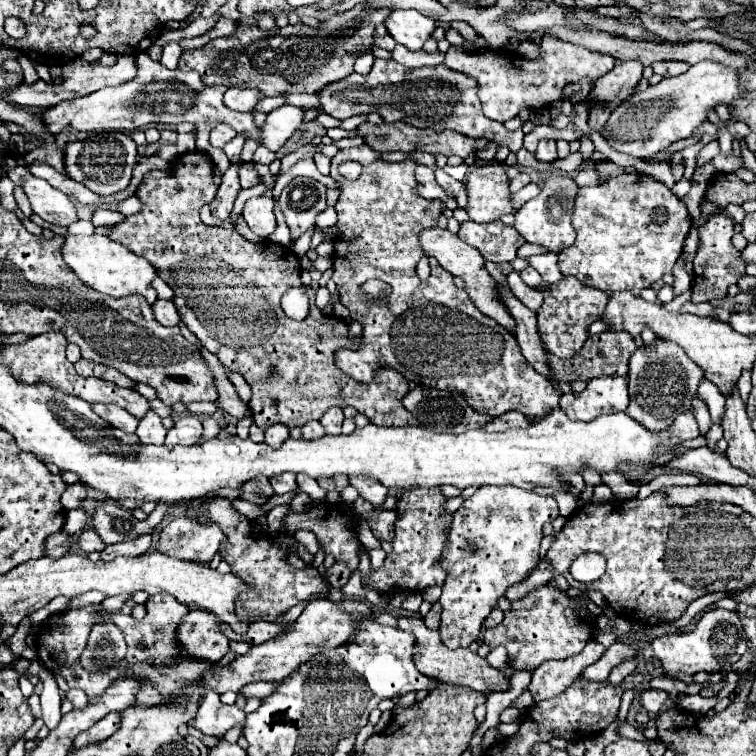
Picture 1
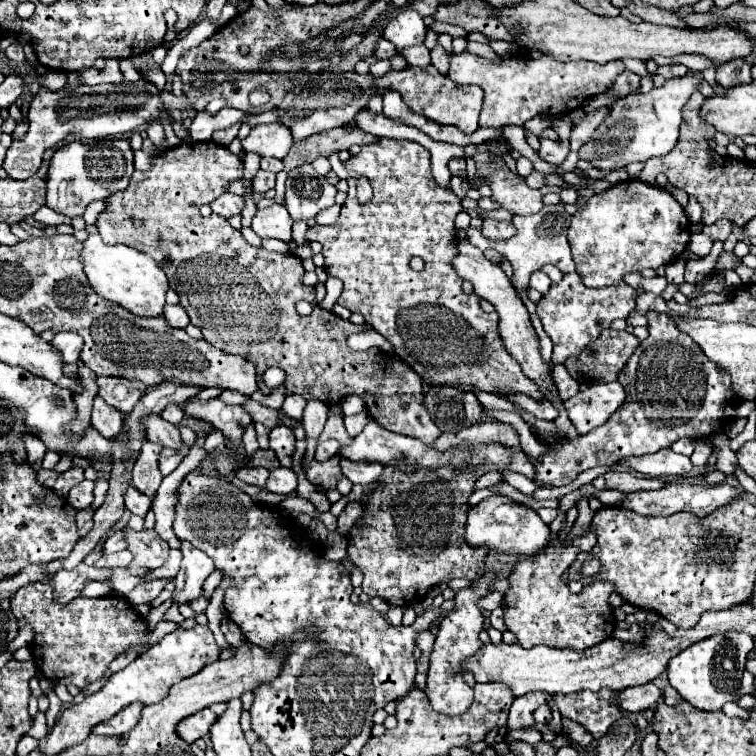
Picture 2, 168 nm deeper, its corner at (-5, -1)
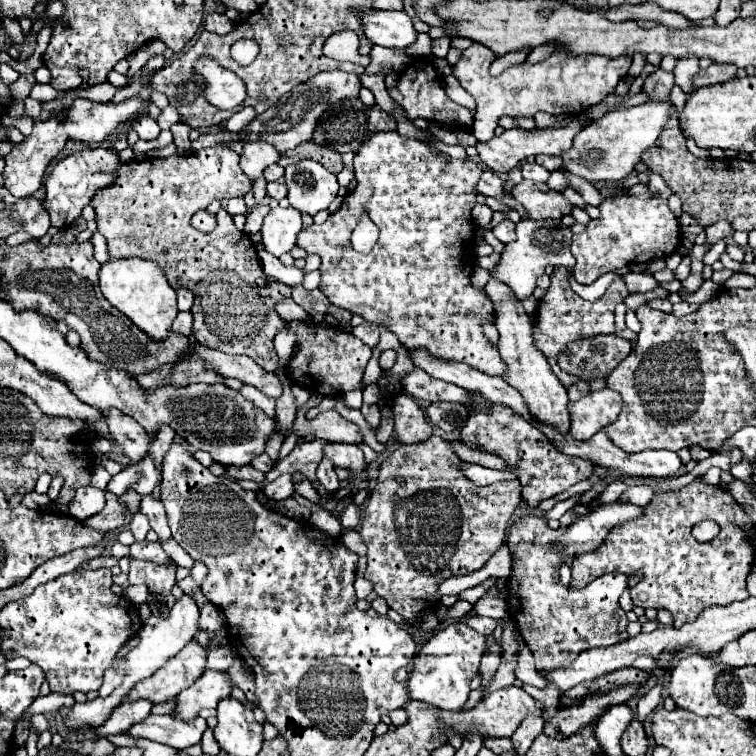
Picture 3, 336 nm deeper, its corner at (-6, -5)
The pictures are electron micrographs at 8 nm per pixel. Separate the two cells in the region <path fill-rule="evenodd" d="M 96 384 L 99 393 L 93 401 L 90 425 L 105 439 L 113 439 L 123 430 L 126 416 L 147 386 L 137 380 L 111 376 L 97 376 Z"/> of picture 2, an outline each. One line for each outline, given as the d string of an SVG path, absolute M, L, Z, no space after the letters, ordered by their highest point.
M97 376L96 384L99 386L98 396L124 416L133 410L147 389L143 382L111 376Z
M99 396L95 397L90 425L105 439L113 439L115 435L120 434L125 419L126 416L122 415L116 407L109 406Z

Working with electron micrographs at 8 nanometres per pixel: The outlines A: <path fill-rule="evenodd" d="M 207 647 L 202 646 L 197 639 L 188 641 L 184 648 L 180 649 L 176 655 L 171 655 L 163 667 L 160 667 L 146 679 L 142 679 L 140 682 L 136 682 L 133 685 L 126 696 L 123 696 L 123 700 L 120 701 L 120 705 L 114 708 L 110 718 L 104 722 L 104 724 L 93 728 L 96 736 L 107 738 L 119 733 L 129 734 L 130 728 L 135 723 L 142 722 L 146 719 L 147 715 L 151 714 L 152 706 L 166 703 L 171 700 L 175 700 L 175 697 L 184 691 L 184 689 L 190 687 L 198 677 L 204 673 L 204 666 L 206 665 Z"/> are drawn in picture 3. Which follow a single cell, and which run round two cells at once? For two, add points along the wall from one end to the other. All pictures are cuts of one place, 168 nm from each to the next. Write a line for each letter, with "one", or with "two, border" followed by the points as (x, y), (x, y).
A: two, border (120, 704), (137, 698), (145, 698), (153, 704)

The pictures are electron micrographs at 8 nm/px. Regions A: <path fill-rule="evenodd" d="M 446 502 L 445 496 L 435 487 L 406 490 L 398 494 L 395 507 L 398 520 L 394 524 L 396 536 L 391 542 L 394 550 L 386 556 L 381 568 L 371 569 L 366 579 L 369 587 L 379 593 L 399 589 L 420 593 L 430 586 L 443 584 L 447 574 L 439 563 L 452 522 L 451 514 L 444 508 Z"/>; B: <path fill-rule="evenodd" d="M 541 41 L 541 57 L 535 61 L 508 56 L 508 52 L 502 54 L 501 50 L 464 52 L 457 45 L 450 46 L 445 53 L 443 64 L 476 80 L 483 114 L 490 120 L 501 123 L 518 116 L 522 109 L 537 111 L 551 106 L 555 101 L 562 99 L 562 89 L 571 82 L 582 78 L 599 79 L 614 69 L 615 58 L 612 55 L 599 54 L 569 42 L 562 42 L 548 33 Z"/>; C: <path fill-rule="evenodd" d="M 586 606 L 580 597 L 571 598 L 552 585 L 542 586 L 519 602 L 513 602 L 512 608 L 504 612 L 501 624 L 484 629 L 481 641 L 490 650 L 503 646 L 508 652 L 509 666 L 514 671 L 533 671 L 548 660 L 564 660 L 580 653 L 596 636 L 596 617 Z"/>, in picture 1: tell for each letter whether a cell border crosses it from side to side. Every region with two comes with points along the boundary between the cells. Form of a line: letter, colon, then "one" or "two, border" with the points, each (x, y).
A: one
B: one
C: one

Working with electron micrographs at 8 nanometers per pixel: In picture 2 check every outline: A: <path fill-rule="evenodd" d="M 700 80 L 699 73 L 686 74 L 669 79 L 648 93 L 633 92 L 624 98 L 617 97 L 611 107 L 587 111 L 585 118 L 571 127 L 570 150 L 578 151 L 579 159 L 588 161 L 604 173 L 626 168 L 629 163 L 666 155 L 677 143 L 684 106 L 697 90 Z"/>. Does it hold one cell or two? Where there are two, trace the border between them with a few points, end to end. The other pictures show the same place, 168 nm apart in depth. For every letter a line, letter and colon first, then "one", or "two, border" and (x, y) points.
A: two, border (611, 107), (607, 115), (596, 127), (592, 136), (578, 149), (578, 152)

